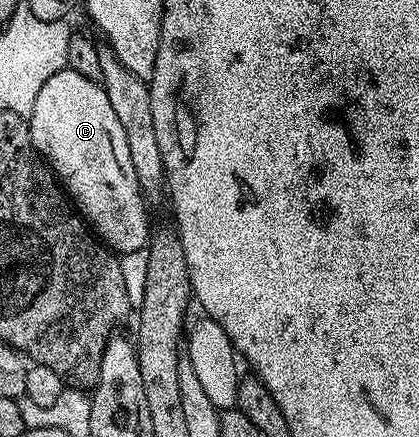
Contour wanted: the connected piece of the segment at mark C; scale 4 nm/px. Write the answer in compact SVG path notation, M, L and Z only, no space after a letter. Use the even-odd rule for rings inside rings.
M58 70L53 76L49 76L49 80L45 80L45 88L37 92L29 125L31 142L35 149L53 171L62 189L77 207L78 213L89 223L90 229L116 255L122 256L144 249L149 242L147 210L143 207L145 198L139 188L137 172L133 172L133 160L129 144L125 144L125 132L121 129L121 123L117 120L112 106L109 105L109 96L104 92L102 85L72 70Z

